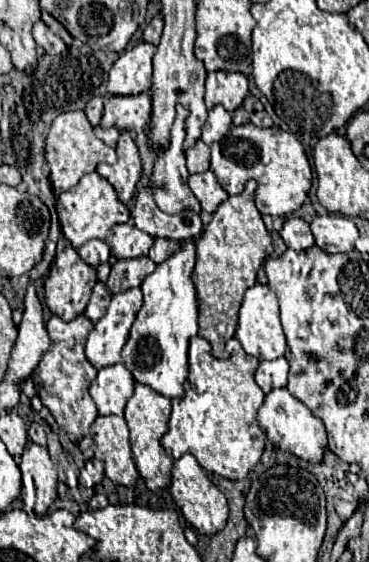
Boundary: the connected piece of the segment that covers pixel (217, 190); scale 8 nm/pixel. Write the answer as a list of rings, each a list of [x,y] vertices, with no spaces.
[[[208,169],[206,173],[200,175],[192,175],[188,181],[192,193],[196,195],[196,199],[202,205],[202,211],[206,215],[212,215],[216,211],[216,207],[228,197],[228,193],[220,187],[220,183],[216,181],[216,175]]]

